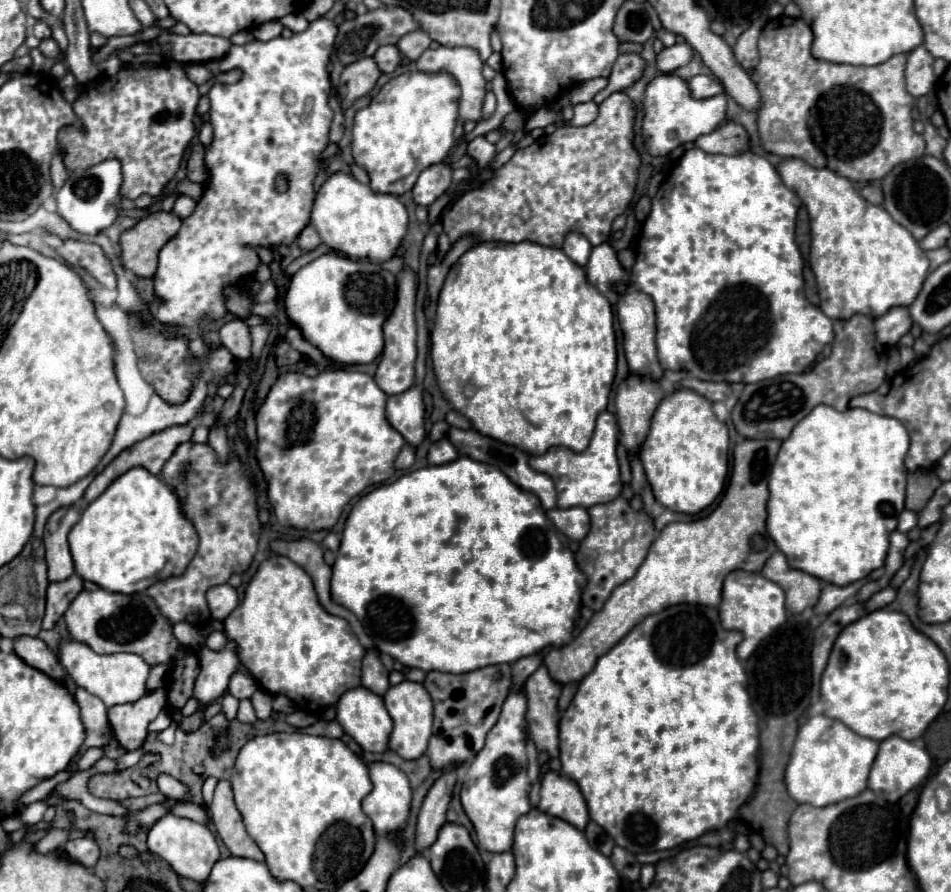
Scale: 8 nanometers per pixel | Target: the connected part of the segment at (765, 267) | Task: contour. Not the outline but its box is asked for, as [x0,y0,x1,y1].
[631,148,833,382]

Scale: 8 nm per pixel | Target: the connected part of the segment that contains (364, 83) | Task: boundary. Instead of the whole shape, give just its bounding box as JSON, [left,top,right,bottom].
[337,58,381,110]

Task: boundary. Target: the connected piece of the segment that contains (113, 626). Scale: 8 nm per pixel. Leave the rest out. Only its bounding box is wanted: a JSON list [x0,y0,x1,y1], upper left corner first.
[65,588,199,710]

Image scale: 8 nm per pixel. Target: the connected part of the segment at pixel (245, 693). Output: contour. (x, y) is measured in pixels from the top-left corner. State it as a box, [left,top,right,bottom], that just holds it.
[229,670,257,700]

